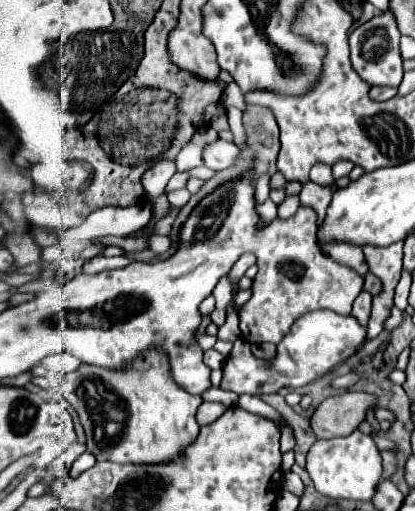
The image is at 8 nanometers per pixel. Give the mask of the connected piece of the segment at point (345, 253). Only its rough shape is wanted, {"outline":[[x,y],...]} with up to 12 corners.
{"outline":[[341,243],[323,251],[361,275],[369,271],[361,247]]}

